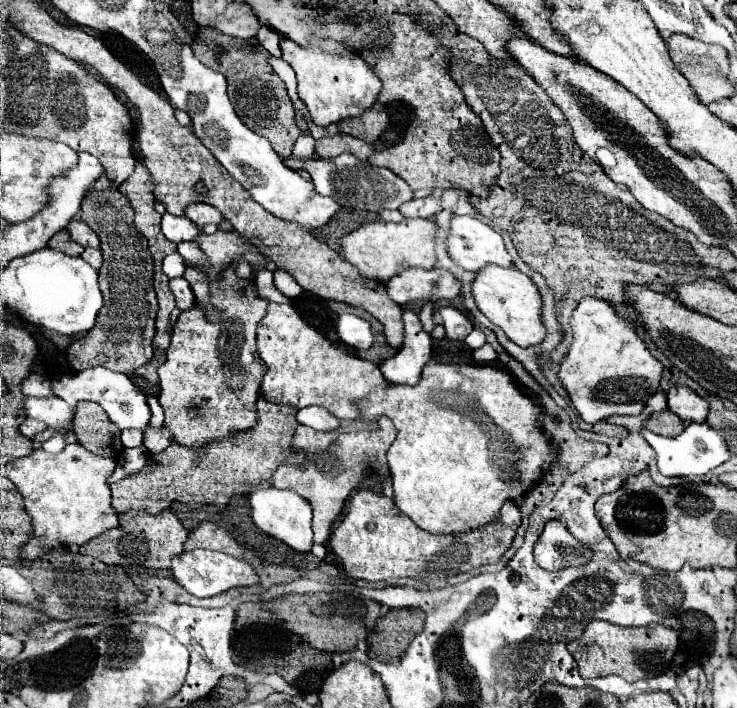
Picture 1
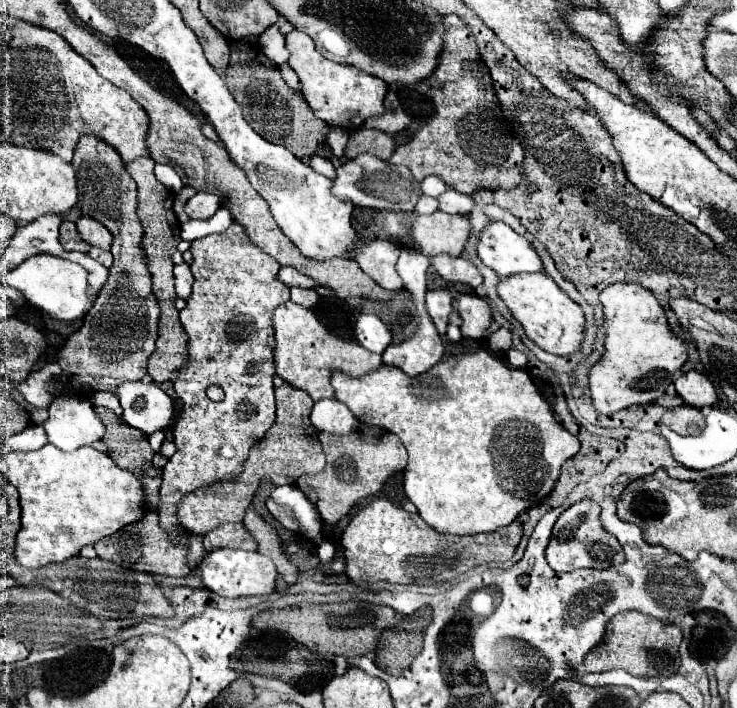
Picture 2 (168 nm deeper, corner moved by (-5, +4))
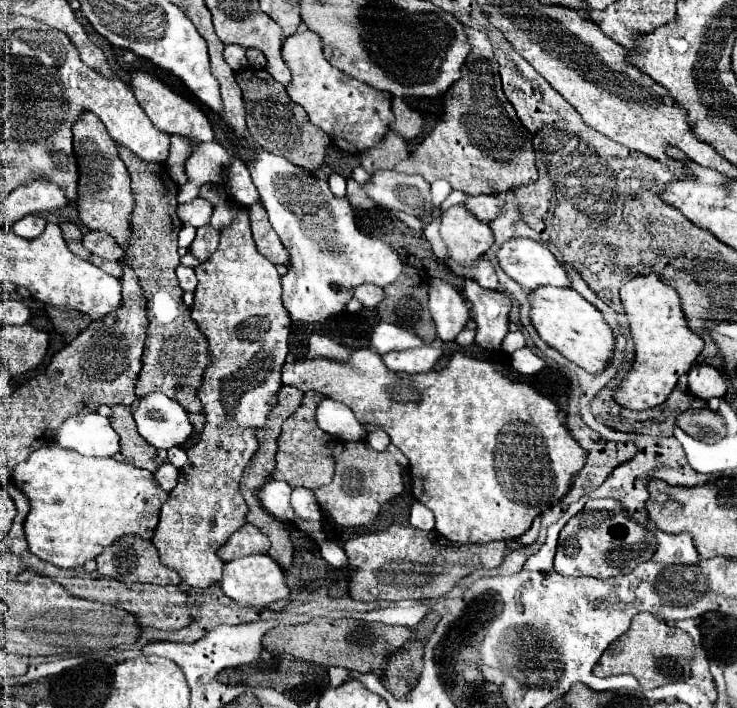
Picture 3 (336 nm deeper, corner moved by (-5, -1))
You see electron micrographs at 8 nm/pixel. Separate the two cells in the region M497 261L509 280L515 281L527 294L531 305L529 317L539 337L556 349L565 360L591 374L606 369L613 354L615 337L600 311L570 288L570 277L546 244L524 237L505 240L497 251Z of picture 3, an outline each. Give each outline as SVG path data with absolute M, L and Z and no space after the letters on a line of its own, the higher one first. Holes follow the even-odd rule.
M512 237L505 240L497 251L497 261L509 280L515 281L525 291L536 290L539 286L570 287L570 277L563 265L546 244L524 237Z
M539 286L529 291L527 301L531 305L529 317L532 326L549 347L591 374L598 375L606 369L613 354L615 337L612 328L593 304L570 287L552 286Z

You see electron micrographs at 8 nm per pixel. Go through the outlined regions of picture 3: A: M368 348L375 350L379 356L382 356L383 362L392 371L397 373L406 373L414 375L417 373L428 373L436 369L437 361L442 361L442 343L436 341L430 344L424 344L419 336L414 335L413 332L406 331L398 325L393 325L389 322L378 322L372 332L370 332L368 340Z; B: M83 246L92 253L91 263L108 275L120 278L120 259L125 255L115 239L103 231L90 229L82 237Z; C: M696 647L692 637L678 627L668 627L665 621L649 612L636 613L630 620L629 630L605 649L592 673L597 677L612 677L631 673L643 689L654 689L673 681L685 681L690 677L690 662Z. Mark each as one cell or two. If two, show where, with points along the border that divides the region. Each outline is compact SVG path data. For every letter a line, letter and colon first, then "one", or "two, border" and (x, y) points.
A: two, border (423, 344), (387, 352), (382, 356)
B: two, border (92, 255), (95, 254), (109, 260), (119, 261)
C: one

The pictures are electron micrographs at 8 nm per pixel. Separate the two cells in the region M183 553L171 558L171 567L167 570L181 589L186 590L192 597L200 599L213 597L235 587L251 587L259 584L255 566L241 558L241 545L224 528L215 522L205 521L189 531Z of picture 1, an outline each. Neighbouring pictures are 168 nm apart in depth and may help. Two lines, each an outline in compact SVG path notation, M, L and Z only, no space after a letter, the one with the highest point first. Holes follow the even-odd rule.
M212 521L198 523L192 531L189 531L183 547L184 551L207 549L225 552L234 557L242 555L240 543L227 530Z
M195 549L175 554L171 558L171 567L167 570L181 589L186 590L192 597L200 599L213 597L235 587L251 587L259 584L255 566L245 562L241 557L234 557L225 552Z

